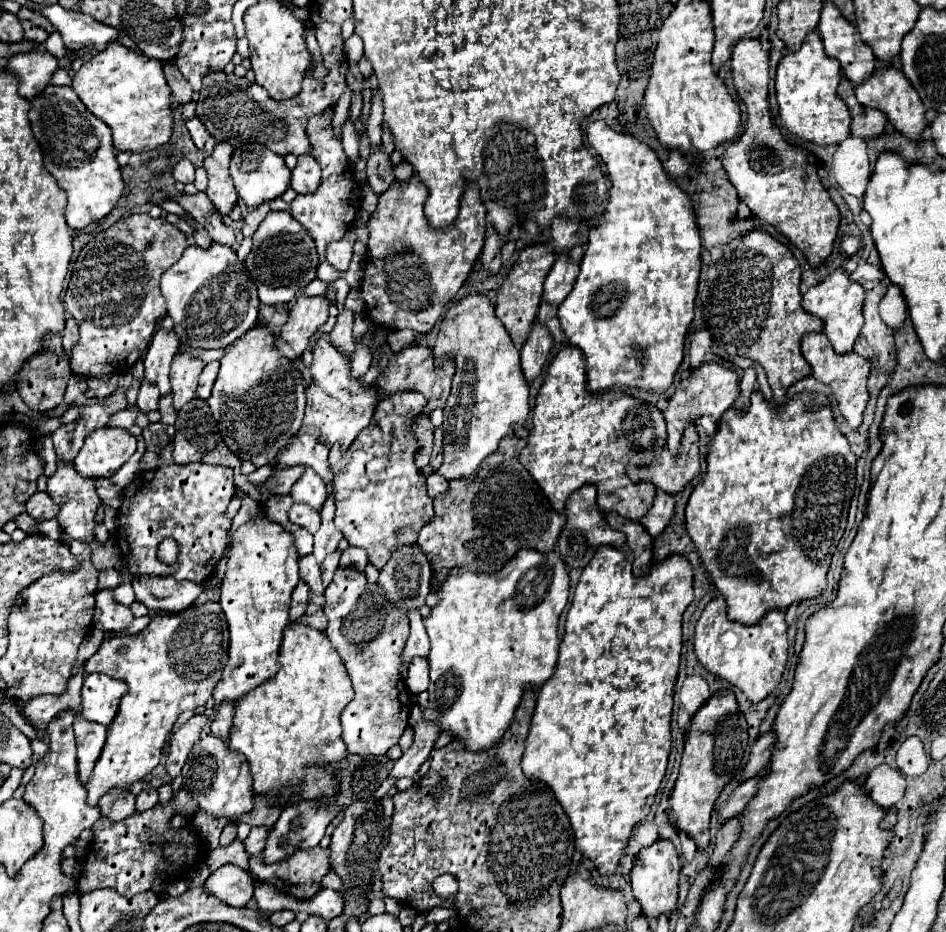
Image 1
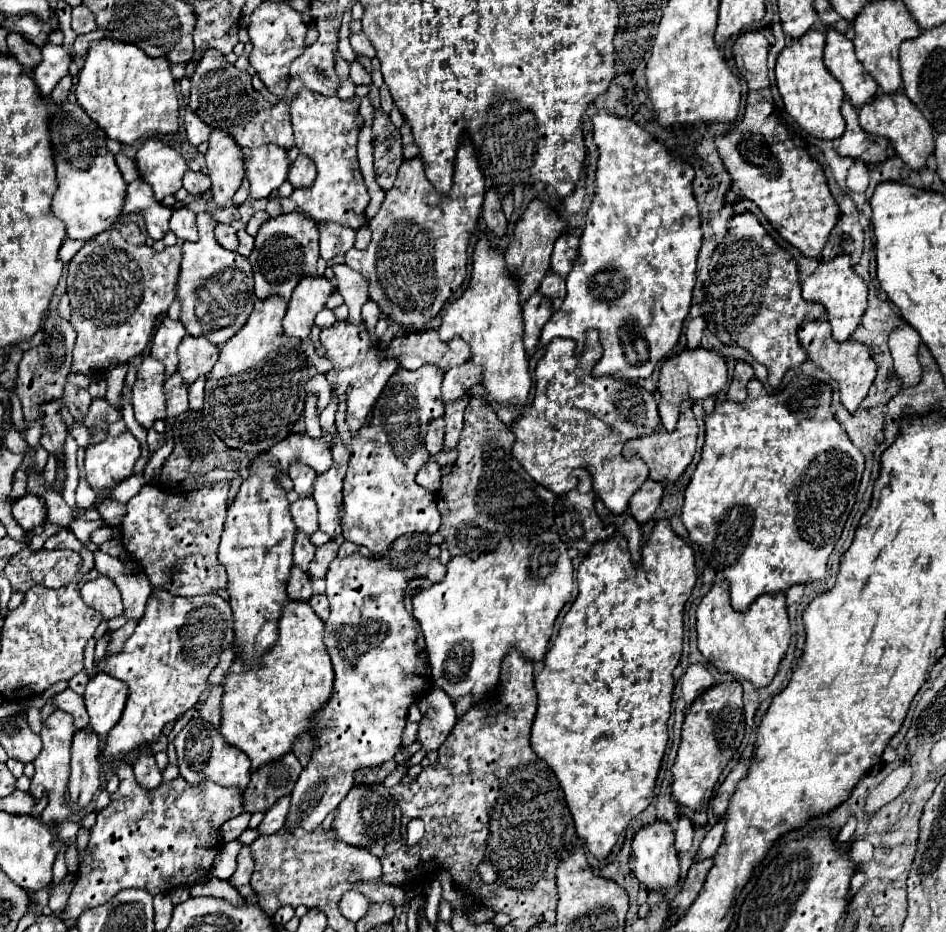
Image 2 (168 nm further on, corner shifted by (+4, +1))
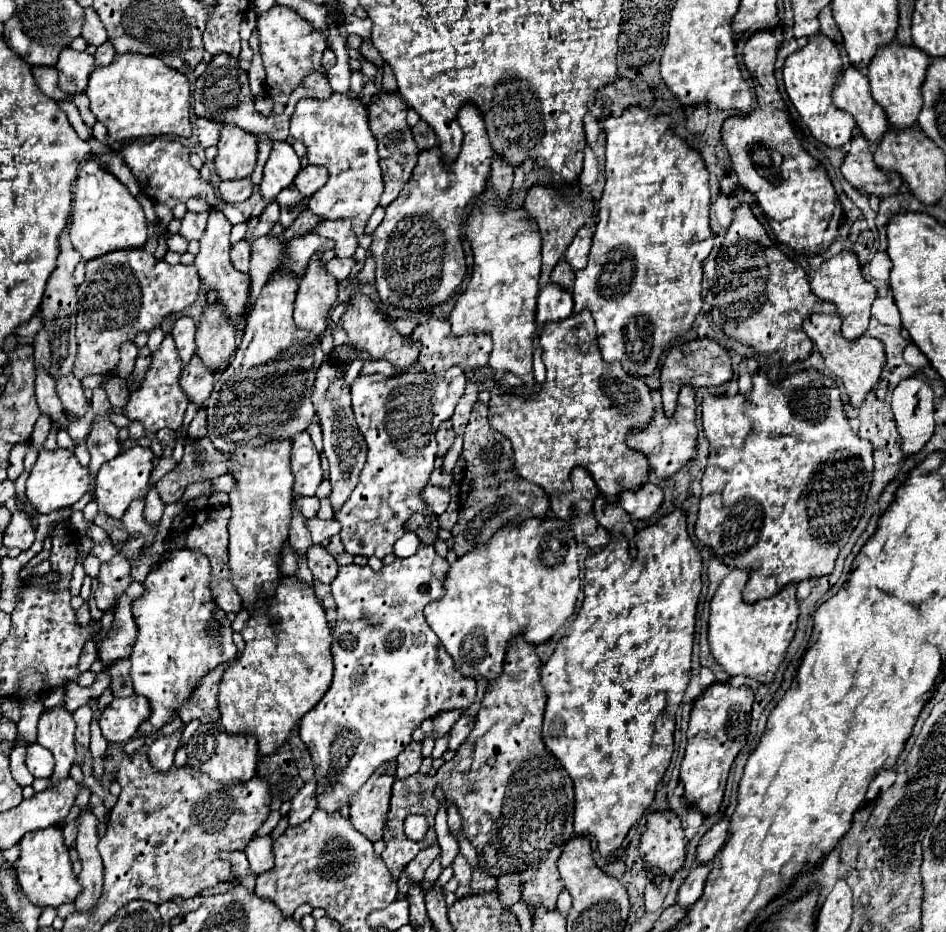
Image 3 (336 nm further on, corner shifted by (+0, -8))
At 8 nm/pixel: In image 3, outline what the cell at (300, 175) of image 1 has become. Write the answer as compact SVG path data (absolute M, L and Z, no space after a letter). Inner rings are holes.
M309 164L297 174L293 184L303 196L313 196L325 182L327 182L327 168Z

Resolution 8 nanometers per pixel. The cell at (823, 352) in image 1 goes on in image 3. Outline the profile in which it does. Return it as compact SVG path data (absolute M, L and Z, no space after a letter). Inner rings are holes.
M837 312L835 314L813 314L805 320L803 328L807 336L813 340L813 344L817 346L817 350L821 352L821 356L825 358L825 366L843 380L845 390L851 398L851 404L855 408L861 406L867 392L877 384L881 370L885 366L885 350L883 350L881 340L869 334L863 334L861 338L855 338L855 340L845 340L841 336L841 318L837 316Z

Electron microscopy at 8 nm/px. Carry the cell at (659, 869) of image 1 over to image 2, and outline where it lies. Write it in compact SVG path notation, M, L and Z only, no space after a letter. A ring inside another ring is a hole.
M655 821L655 823L643 827L635 835L629 865L631 865L631 873L639 879L639 883L645 885L647 891L667 893L673 887L677 887L677 881L679 881L679 861L677 861L677 851L673 847L673 843L675 843L673 829L671 829L671 825L667 825L663 821Z

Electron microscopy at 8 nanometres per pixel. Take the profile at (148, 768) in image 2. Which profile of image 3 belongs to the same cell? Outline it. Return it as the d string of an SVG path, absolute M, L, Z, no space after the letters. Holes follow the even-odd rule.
M177 730L171 736L161 736L157 738L151 748L149 748L149 760L157 770L165 770L173 766L173 758L175 758L175 750L181 746L181 732Z

